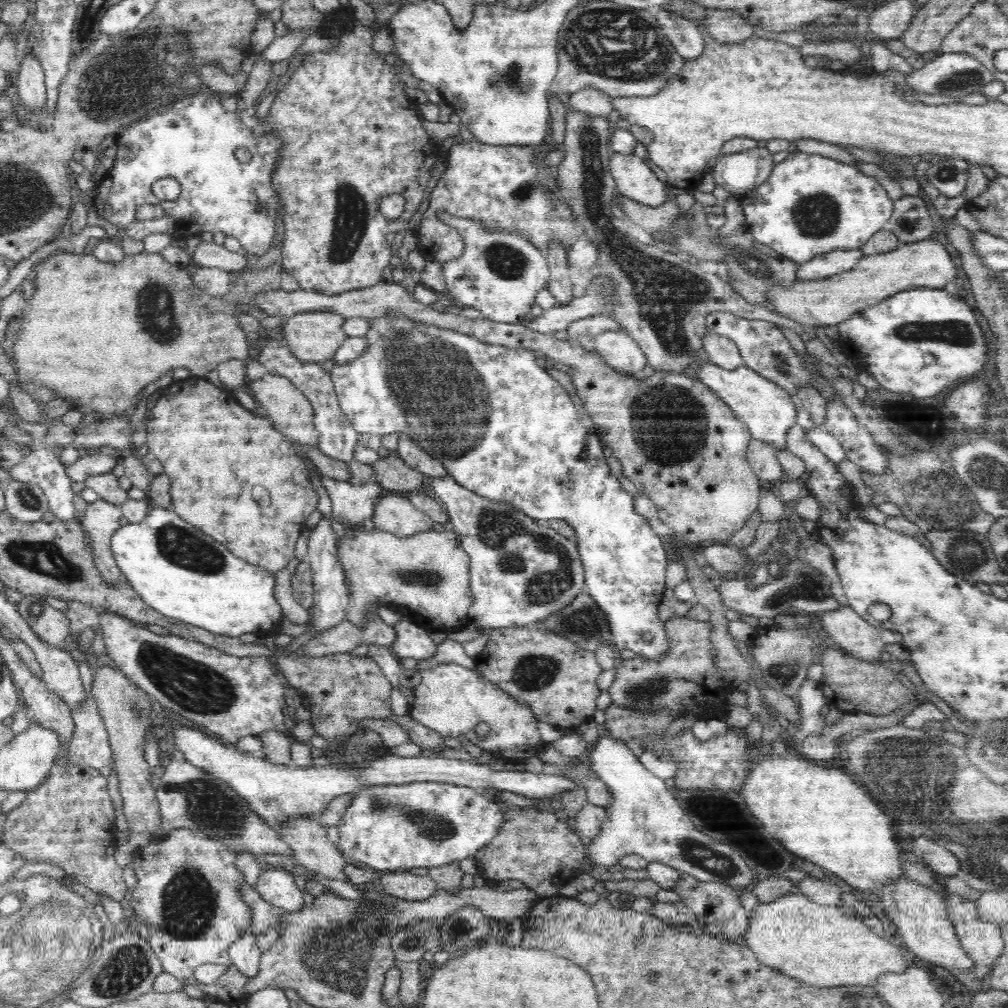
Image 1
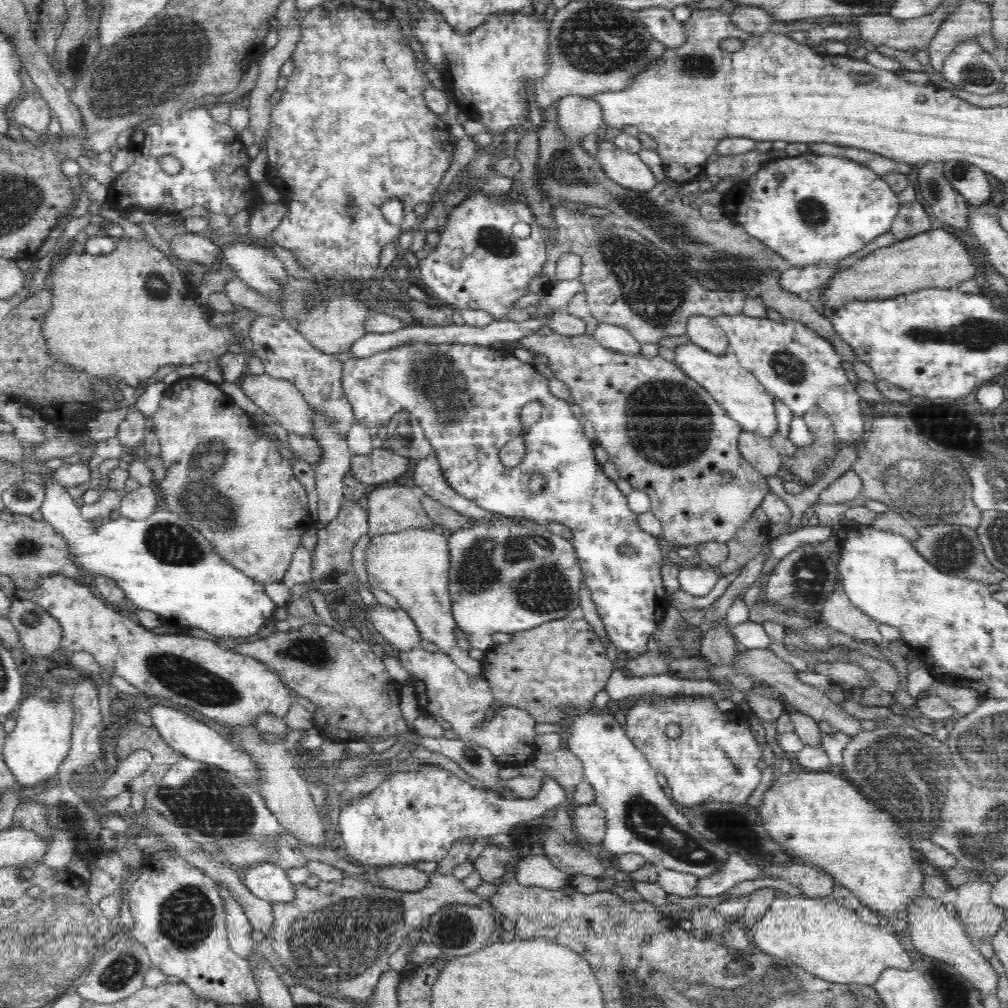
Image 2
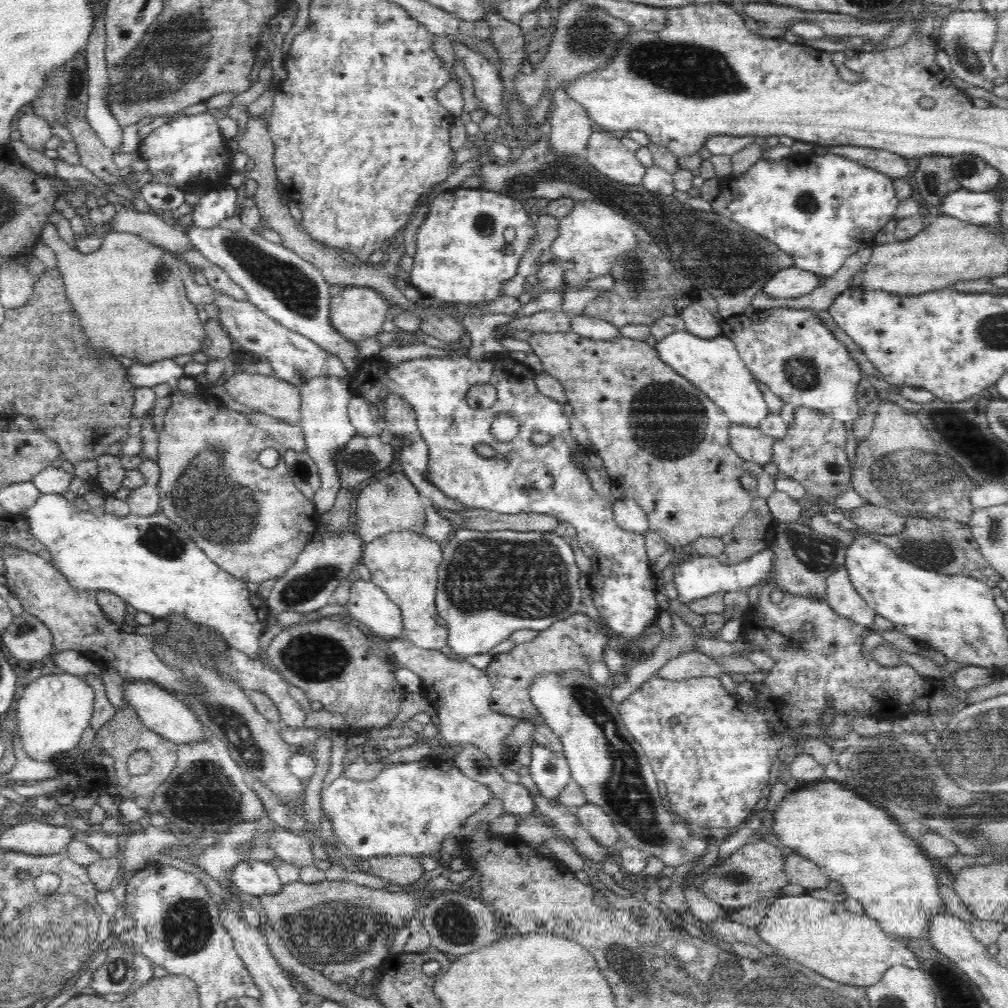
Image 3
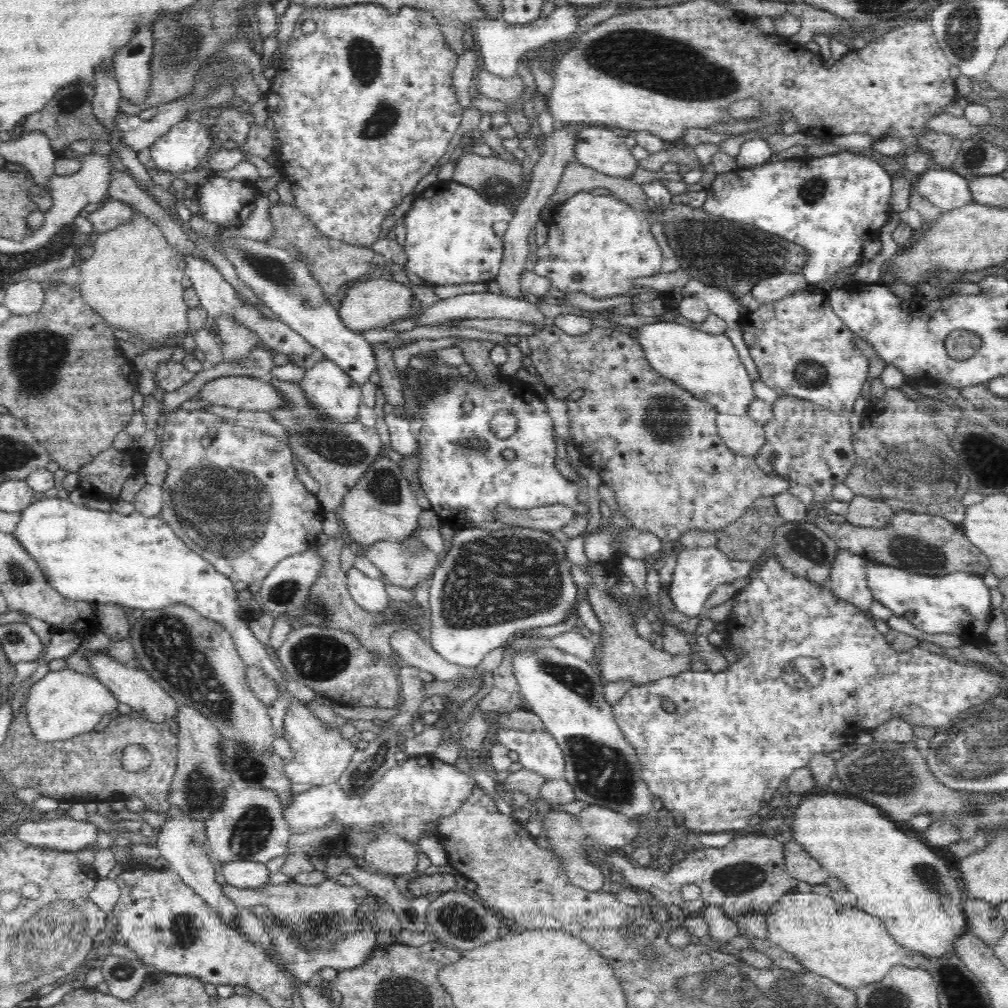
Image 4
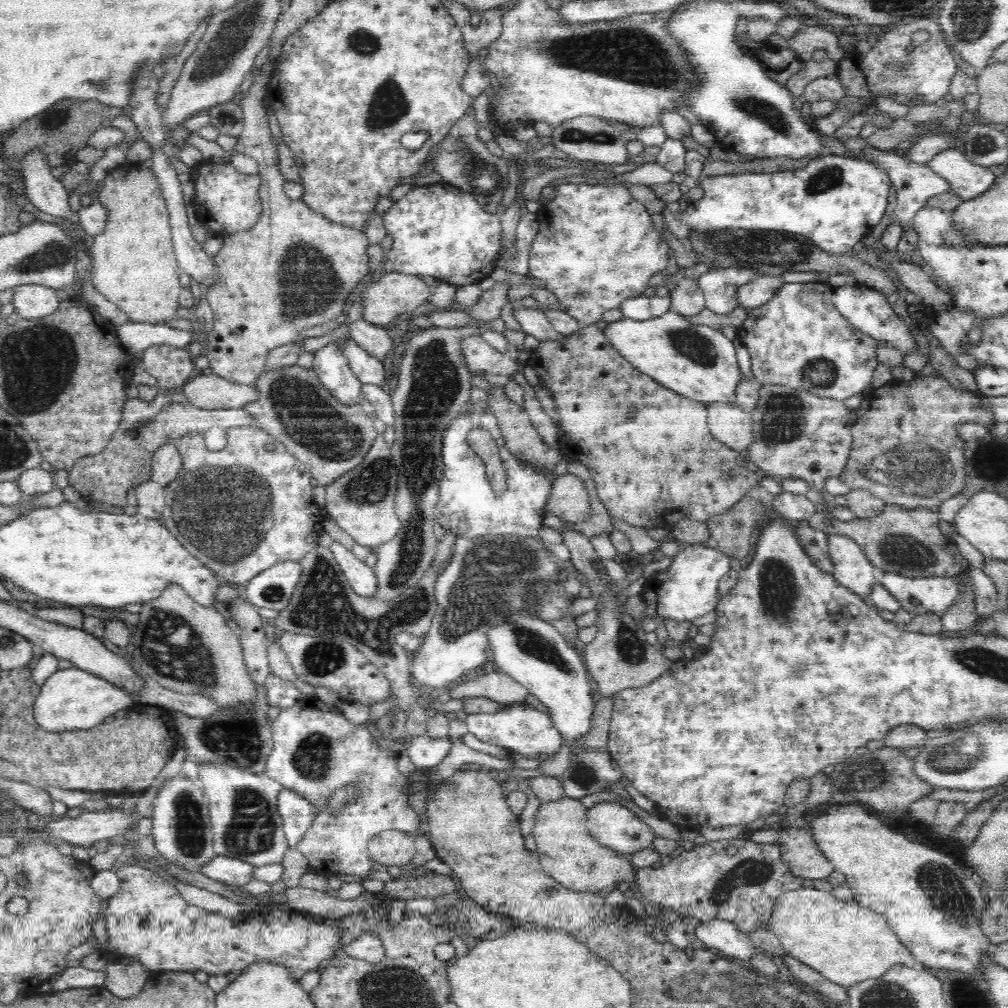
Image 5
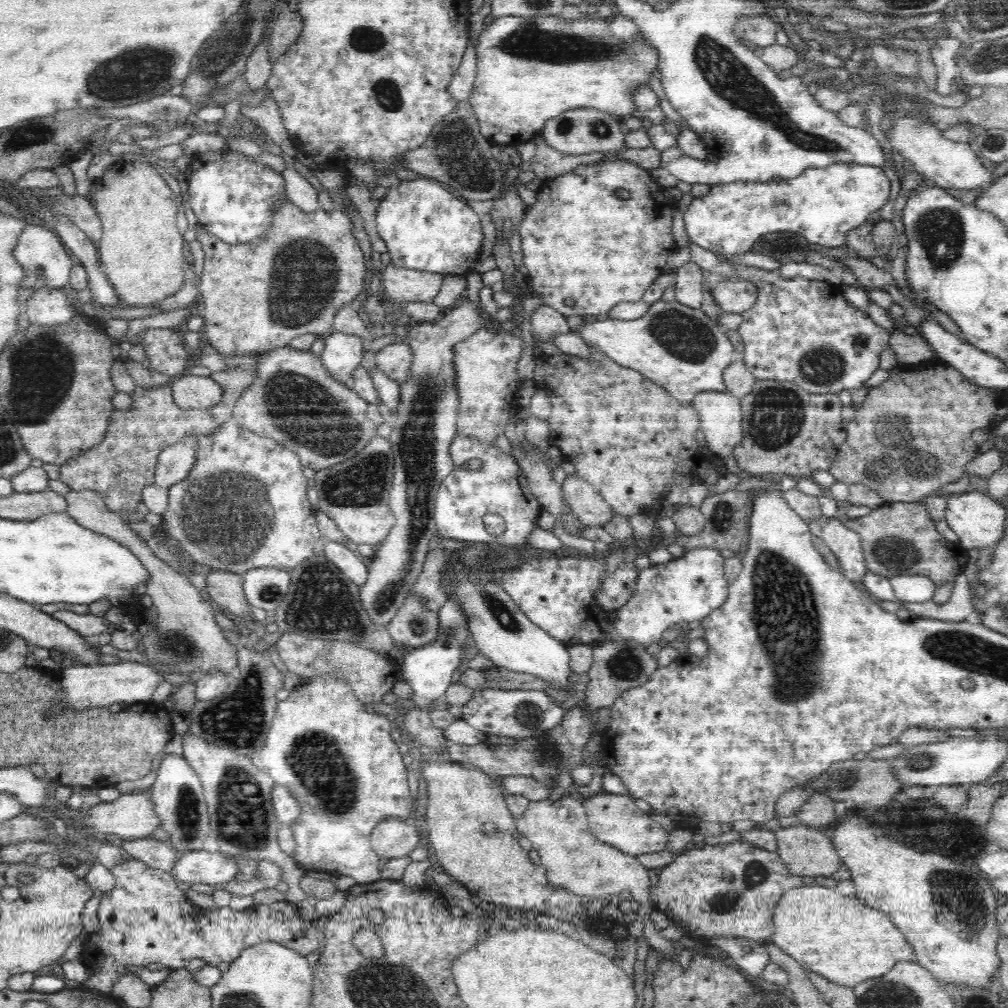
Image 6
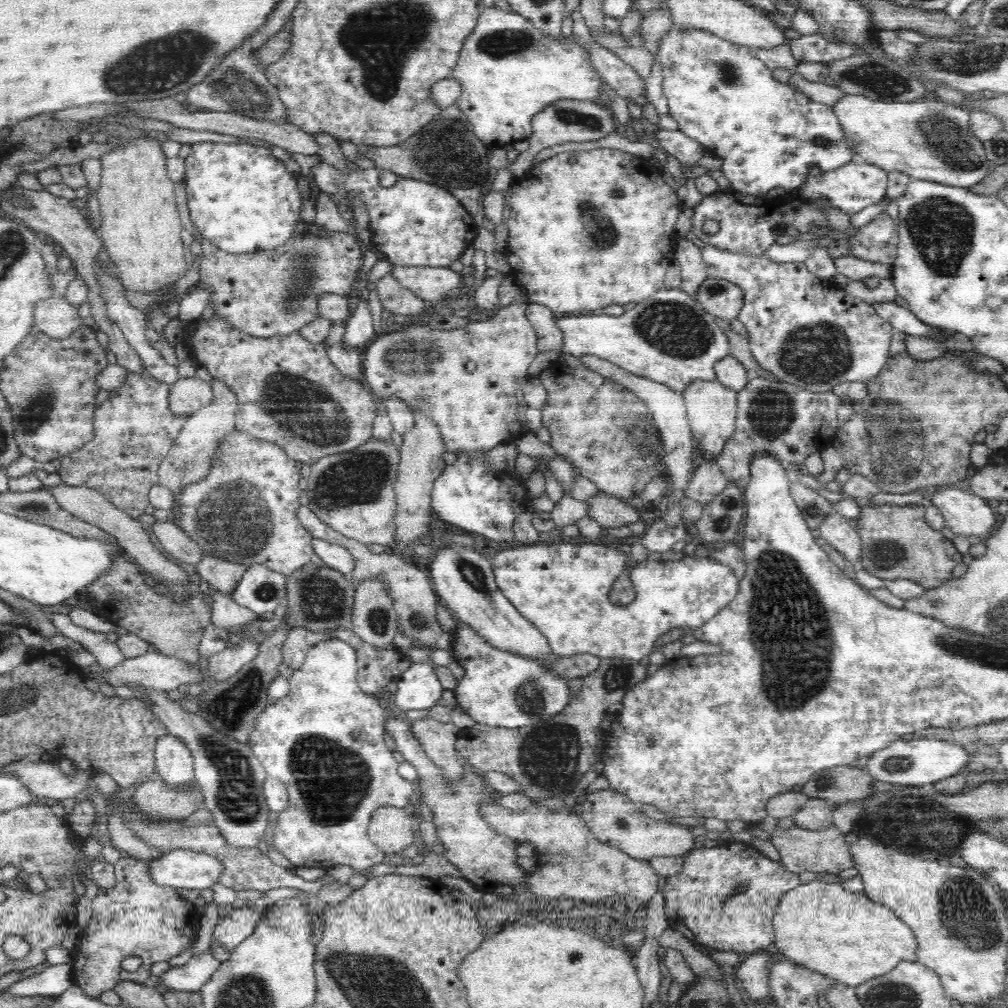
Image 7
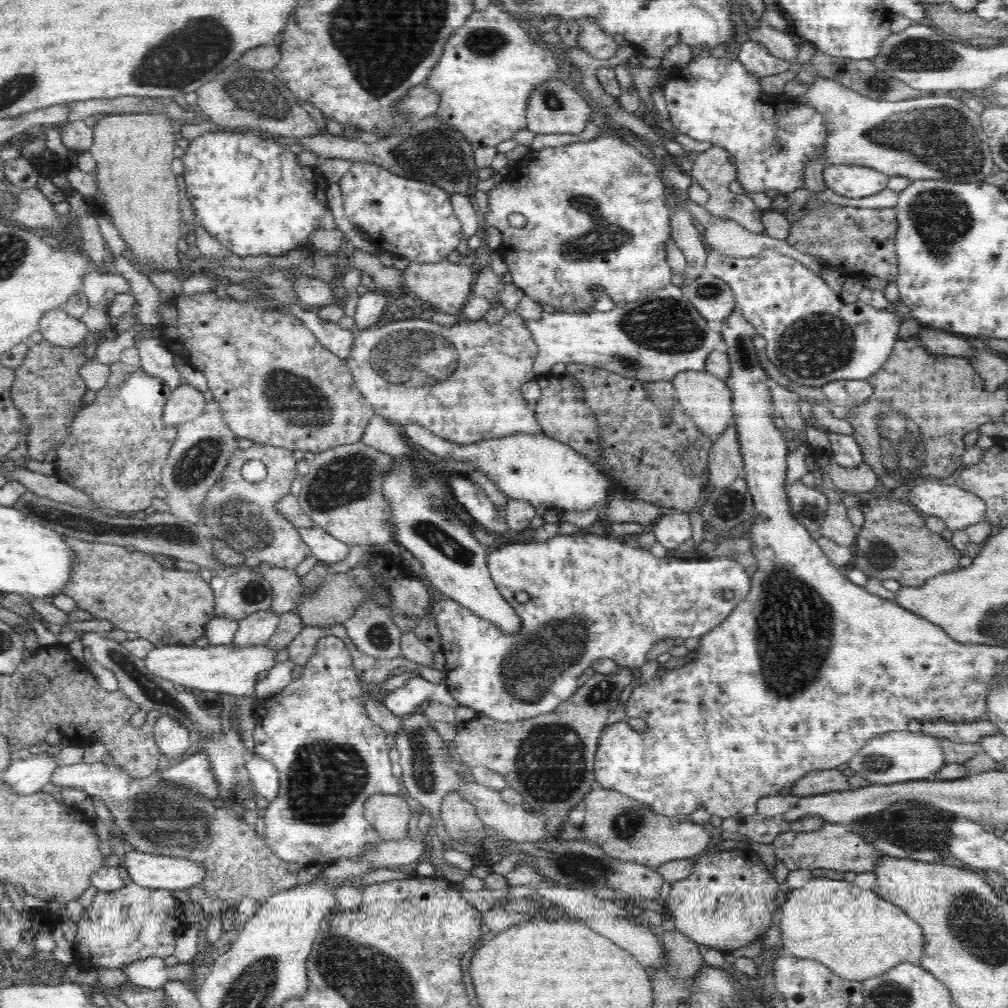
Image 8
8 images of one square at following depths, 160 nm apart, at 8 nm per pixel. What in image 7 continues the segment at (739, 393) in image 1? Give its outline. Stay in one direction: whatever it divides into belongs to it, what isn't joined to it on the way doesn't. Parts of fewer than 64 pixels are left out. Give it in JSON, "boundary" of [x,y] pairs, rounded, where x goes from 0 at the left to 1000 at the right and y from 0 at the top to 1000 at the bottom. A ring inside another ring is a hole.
{"boundary":[[[659,285],[641,298],[631,301],[617,313],[601,312],[560,313],[552,315],[559,329],[559,342],[552,347],[536,348],[526,360],[524,369],[534,374],[548,359],[559,352],[594,353],[631,373],[641,374],[663,382],[677,391],[688,377],[710,378],[709,359],[722,353],[721,333],[708,318],[708,313],[687,293]]]}

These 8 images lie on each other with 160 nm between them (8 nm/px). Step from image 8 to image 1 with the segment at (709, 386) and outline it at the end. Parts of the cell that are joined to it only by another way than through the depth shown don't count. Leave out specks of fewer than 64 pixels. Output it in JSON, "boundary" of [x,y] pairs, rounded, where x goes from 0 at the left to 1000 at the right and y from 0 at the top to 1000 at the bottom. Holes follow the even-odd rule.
{"boundary":[[[746,435],[741,442],[740,455],[754,476],[774,478],[779,475],[777,464],[769,451],[770,443]]]}

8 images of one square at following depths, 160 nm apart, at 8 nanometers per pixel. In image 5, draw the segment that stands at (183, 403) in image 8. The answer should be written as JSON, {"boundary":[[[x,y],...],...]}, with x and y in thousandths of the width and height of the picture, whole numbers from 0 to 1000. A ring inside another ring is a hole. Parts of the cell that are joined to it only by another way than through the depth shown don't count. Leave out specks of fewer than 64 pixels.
{"boundary":[[[212,370],[207,372],[192,372],[188,379],[184,379],[179,388],[183,389],[187,400],[194,405],[202,405],[206,407],[212,407],[217,405],[239,405],[242,402],[248,401],[253,397],[256,397],[258,390],[253,385],[253,382],[236,381],[228,377],[224,377],[219,373]]]}

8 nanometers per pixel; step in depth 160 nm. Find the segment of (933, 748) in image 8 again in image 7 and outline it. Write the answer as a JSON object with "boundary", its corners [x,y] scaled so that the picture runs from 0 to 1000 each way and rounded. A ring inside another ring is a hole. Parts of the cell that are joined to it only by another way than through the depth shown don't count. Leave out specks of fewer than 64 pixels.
{"boundary":[[[898,731],[884,736],[879,742],[866,746],[860,753],[858,763],[866,774],[909,781],[924,779],[929,775],[955,767],[955,760],[960,755],[961,747],[953,738],[924,732]]]}

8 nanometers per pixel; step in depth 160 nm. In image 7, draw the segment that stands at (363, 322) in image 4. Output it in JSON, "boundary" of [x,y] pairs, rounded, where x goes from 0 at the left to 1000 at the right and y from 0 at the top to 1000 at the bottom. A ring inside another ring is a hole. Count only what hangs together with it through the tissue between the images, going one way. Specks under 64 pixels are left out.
{"boundary":[[[389,263],[387,271],[401,286],[423,300],[440,297],[446,288],[458,284],[458,274],[446,265]]]}

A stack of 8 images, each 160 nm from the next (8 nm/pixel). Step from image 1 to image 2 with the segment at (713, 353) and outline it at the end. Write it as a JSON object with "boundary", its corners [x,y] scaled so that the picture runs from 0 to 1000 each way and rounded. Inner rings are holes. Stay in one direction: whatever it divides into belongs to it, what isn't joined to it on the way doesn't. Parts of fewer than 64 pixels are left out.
{"boundary":[[[689,313],[683,316],[682,332],[685,339],[710,352],[722,350],[723,339],[720,330],[708,314]]]}

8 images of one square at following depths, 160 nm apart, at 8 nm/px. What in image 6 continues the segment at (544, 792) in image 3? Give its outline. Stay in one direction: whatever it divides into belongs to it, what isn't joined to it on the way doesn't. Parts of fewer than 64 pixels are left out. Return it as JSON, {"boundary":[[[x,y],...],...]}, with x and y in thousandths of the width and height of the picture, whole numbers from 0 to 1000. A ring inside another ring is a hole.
{"boundary":[[[474,682],[464,697],[458,699],[458,713],[480,728],[492,728],[510,733],[521,733],[546,725],[559,716],[563,708],[550,692],[539,685],[494,684]]]}

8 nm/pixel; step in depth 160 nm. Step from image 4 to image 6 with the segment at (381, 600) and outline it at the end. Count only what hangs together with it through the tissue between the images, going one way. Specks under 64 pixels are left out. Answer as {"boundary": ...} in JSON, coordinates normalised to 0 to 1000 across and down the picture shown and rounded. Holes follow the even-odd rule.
{"boundary":[[[323,537],[319,550],[353,580],[359,581],[363,579],[366,563],[342,541],[335,538]]]}

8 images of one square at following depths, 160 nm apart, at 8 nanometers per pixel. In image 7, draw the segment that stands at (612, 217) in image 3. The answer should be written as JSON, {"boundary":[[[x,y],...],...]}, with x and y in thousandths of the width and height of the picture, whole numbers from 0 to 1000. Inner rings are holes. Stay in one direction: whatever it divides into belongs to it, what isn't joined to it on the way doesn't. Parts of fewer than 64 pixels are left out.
{"boundary":[[[594,147],[583,150],[554,152],[529,165],[518,176],[518,182],[508,182],[506,187],[499,190],[500,204],[506,207],[504,218],[501,221],[505,235],[503,237],[503,247],[500,251],[504,264],[507,266],[504,273],[507,273],[509,278],[519,286],[525,301],[539,302],[541,305],[546,306],[546,309],[550,310],[550,312],[560,313],[575,312],[579,308],[590,309],[599,307],[606,303],[619,304],[619,302],[624,300],[632,301],[657,288],[659,286],[661,268],[663,268],[663,264],[670,257],[670,248],[668,246],[673,235],[669,224],[671,224],[673,212],[675,212],[675,206],[671,204],[675,204],[676,201],[672,190],[656,177],[657,171],[658,169],[644,164],[640,158],[633,154],[608,147]]]}

